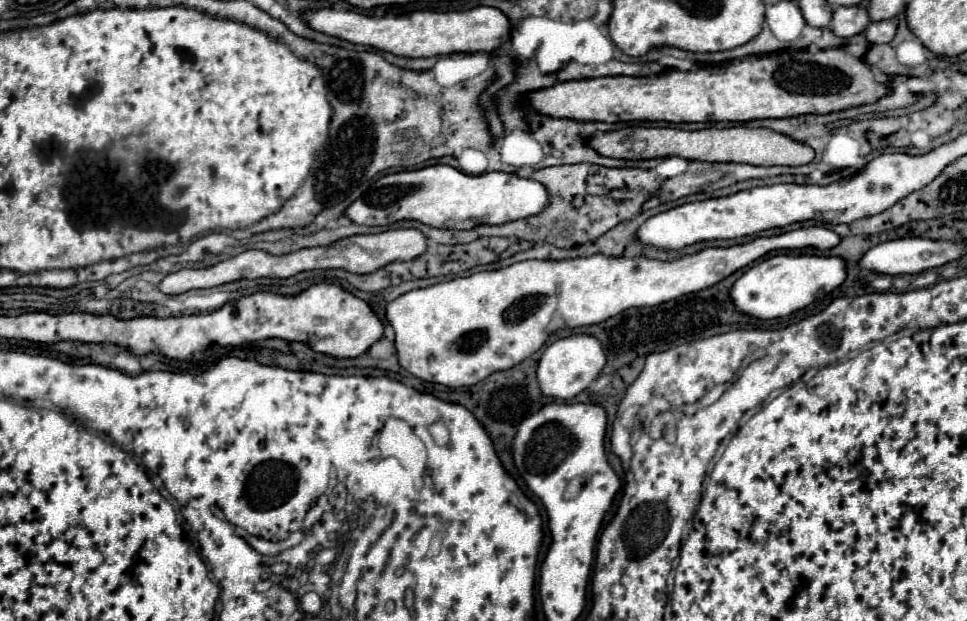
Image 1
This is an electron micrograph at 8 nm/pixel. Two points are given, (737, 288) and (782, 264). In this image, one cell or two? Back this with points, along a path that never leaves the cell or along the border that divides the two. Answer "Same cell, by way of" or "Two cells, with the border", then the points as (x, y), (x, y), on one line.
Same cell, by way of (741, 288), (776, 274)

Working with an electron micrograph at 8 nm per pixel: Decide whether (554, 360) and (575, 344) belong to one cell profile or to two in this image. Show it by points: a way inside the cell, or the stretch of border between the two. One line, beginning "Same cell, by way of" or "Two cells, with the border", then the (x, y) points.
Same cell, by way of (556, 354)

